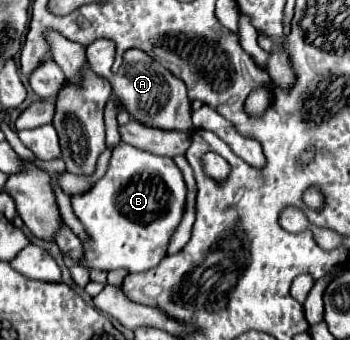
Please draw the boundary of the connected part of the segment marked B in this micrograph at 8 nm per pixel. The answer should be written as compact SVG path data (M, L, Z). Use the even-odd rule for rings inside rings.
M119 143L113 149L107 175L87 191L71 199L75 215L85 225L91 241L83 245L85 265L101 271L127 269L129 273L149 271L167 255L167 245L181 223L187 187L181 169L171 157L159 157L133 145Z

